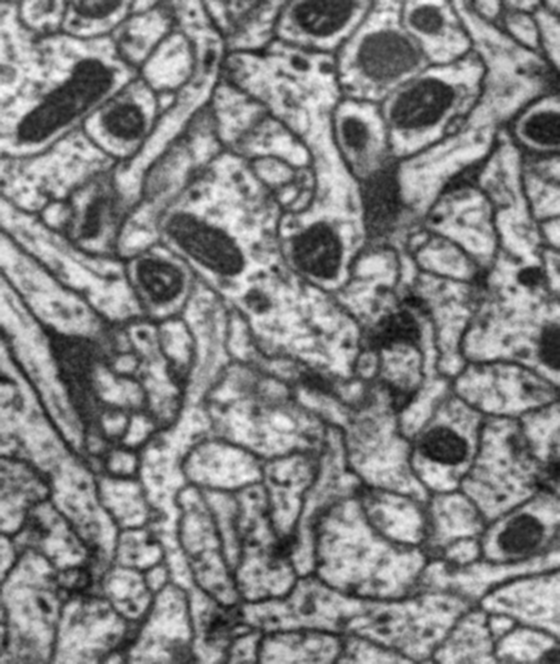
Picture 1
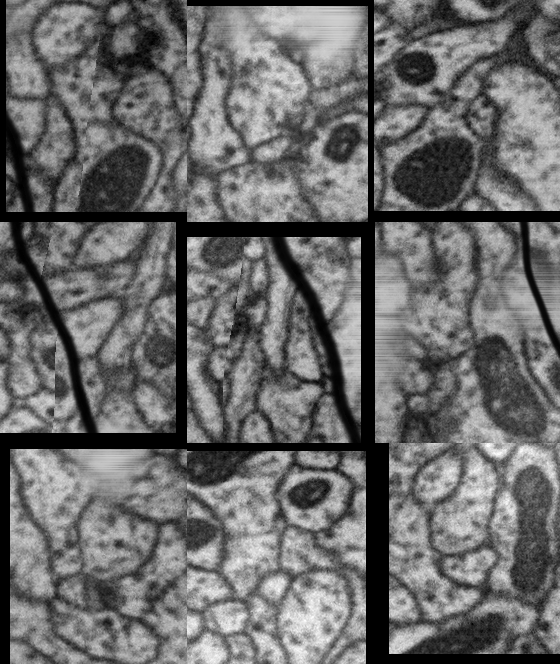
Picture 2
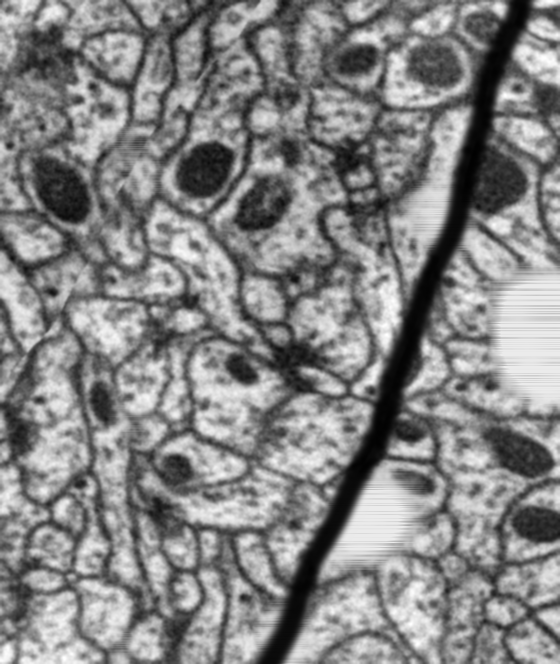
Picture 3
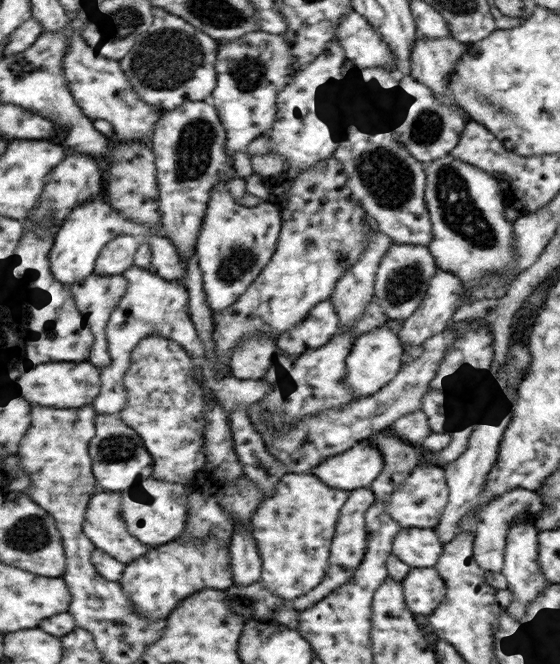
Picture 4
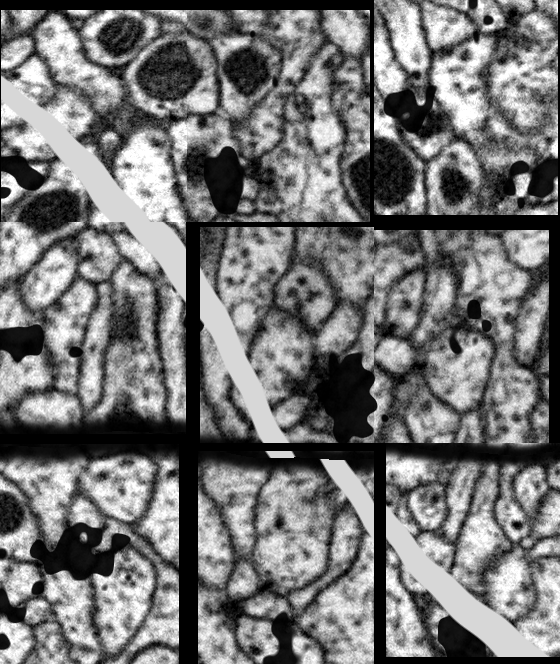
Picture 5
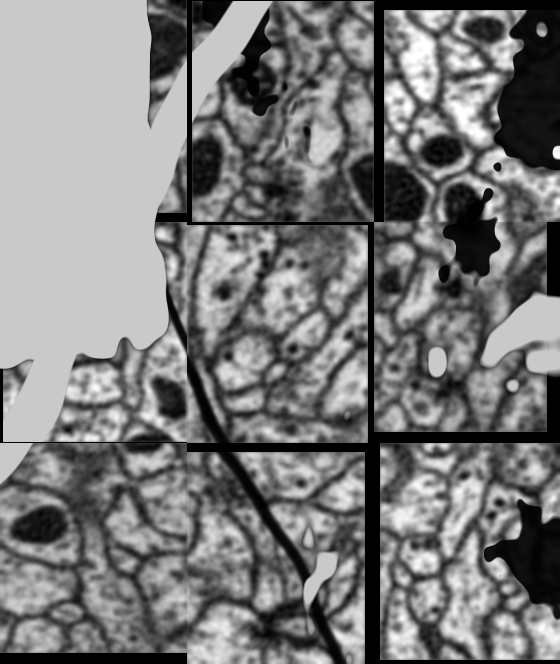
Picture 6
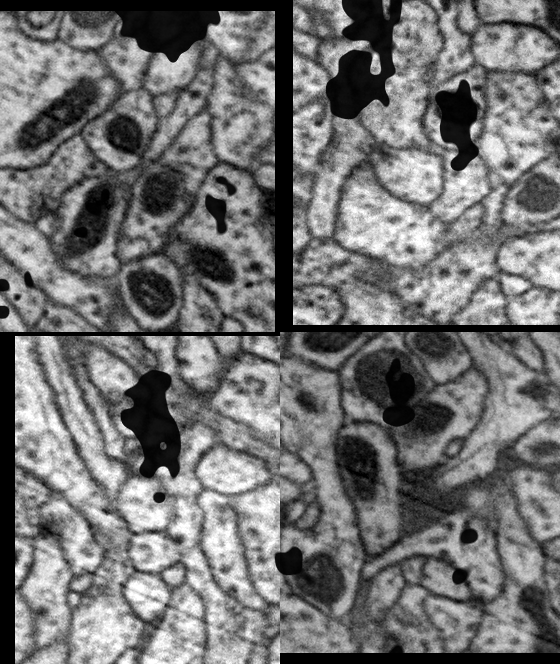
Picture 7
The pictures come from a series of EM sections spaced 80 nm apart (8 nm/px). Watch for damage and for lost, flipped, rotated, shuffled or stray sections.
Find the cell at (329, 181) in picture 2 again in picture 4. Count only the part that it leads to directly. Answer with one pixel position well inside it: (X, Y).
(375, 358)

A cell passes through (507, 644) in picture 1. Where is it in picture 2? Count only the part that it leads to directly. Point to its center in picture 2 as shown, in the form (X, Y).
(207, 651)

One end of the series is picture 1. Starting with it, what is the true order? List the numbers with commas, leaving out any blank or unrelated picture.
1, 7, 4, 6, 5, 3, 2

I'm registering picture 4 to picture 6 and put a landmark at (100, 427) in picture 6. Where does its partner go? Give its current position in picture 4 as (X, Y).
(72, 424)

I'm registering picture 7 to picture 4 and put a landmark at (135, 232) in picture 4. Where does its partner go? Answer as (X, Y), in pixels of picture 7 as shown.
(424, 553)

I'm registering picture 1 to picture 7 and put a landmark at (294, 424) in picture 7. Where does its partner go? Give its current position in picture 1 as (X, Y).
(294, 103)

